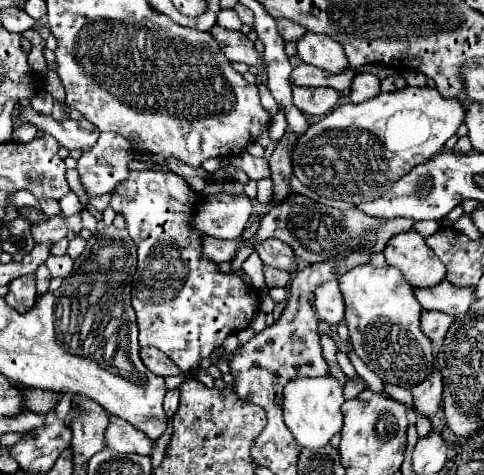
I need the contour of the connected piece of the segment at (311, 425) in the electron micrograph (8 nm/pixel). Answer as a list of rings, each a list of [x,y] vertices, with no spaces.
[[[331,375],[293,379],[283,393],[283,415],[295,441],[303,449],[325,447],[333,439],[333,435],[337,435],[343,427],[343,413],[341,413],[343,401],[345,401],[343,387]]]

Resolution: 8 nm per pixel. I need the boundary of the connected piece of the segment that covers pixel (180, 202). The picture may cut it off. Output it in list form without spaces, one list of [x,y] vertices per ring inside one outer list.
[[[129,171],[129,177],[119,183],[111,197],[111,207],[121,213],[127,221],[127,231],[137,245],[137,271],[133,275],[133,307],[139,325],[139,347],[157,347],[163,351],[181,371],[199,369],[203,359],[209,359],[213,349],[217,349],[227,335],[249,327],[251,319],[259,311],[259,297],[255,289],[235,275],[233,271],[221,273],[215,261],[201,255],[203,233],[193,229],[193,209],[197,209],[201,197],[189,187],[189,183],[171,173],[163,175],[159,171]]]

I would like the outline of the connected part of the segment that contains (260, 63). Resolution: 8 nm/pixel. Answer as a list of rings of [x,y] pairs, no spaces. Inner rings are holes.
[[[213,25],[211,33],[219,41],[219,45],[225,51],[229,61],[247,63],[249,67],[255,67],[259,73],[265,71],[265,59],[257,53],[253,41],[249,41],[247,35],[243,35],[241,31],[227,31],[219,25]]]

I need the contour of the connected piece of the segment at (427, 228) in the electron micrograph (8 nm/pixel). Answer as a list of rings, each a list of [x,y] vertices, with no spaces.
[[[421,221],[421,223],[415,223],[415,225],[413,225],[413,229],[415,229],[421,237],[425,237],[425,239],[427,239],[433,231],[437,231],[439,227],[441,227],[441,225],[435,223],[435,221]]]

